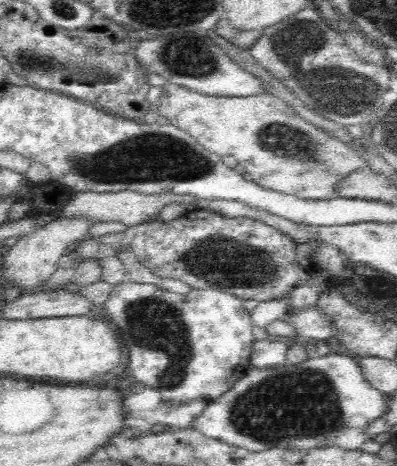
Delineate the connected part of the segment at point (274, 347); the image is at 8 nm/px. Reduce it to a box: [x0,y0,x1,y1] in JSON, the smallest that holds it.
[249,338,293,369]

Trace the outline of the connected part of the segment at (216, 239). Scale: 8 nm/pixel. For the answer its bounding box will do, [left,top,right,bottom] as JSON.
[72,209,309,303]

